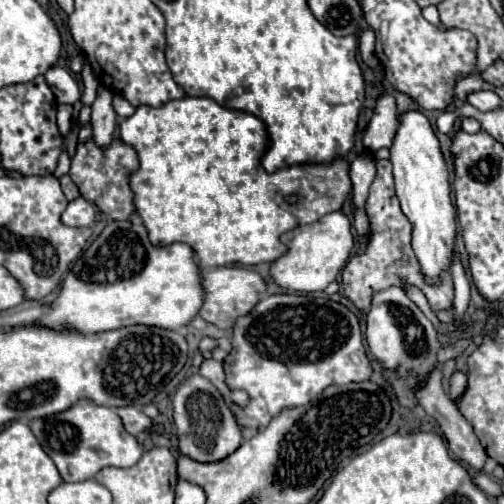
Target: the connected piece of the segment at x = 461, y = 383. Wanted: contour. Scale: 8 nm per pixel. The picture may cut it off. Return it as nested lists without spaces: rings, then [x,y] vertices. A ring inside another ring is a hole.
[[[456,370],[450,378],[450,398],[458,400],[462,396],[464,388],[466,388],[466,374],[462,370]]]

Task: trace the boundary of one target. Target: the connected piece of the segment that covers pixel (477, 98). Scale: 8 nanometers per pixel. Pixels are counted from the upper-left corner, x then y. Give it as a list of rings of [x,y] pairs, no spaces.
[[[472,92],[472,96],[468,96],[468,100],[466,100],[468,104],[472,104],[474,108],[478,108],[480,112],[486,112],[486,110],[494,110],[494,108],[498,108],[498,106],[502,106],[502,102],[500,102],[500,98],[494,94],[494,92]]]

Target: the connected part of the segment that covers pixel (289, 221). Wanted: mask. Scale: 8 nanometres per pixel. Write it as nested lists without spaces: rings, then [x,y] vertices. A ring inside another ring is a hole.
[[[186,96],[170,100],[158,108],[138,106],[132,116],[118,124],[118,138],[132,146],[140,160],[138,170],[130,176],[130,188],[134,192],[136,214],[148,230],[148,238],[156,248],[164,248],[172,242],[188,244],[202,270],[232,264],[254,266],[260,262],[274,262],[286,252],[280,234],[340,210],[352,190],[348,176],[350,164],[344,158],[334,164],[292,166],[268,174],[260,164],[260,156],[268,144],[262,120],[246,112],[224,108],[212,98]],[[288,194],[298,194],[298,202],[286,204],[284,198]]]

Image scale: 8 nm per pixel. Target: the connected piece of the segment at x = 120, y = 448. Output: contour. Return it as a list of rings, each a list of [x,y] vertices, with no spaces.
[[[80,398],[66,412],[54,418],[38,418],[30,422],[32,434],[38,438],[42,450],[52,458],[64,482],[82,482],[94,478],[94,474],[104,466],[130,468],[142,456],[142,446],[134,436],[130,436],[114,412],[114,408],[98,406],[90,398]]]

